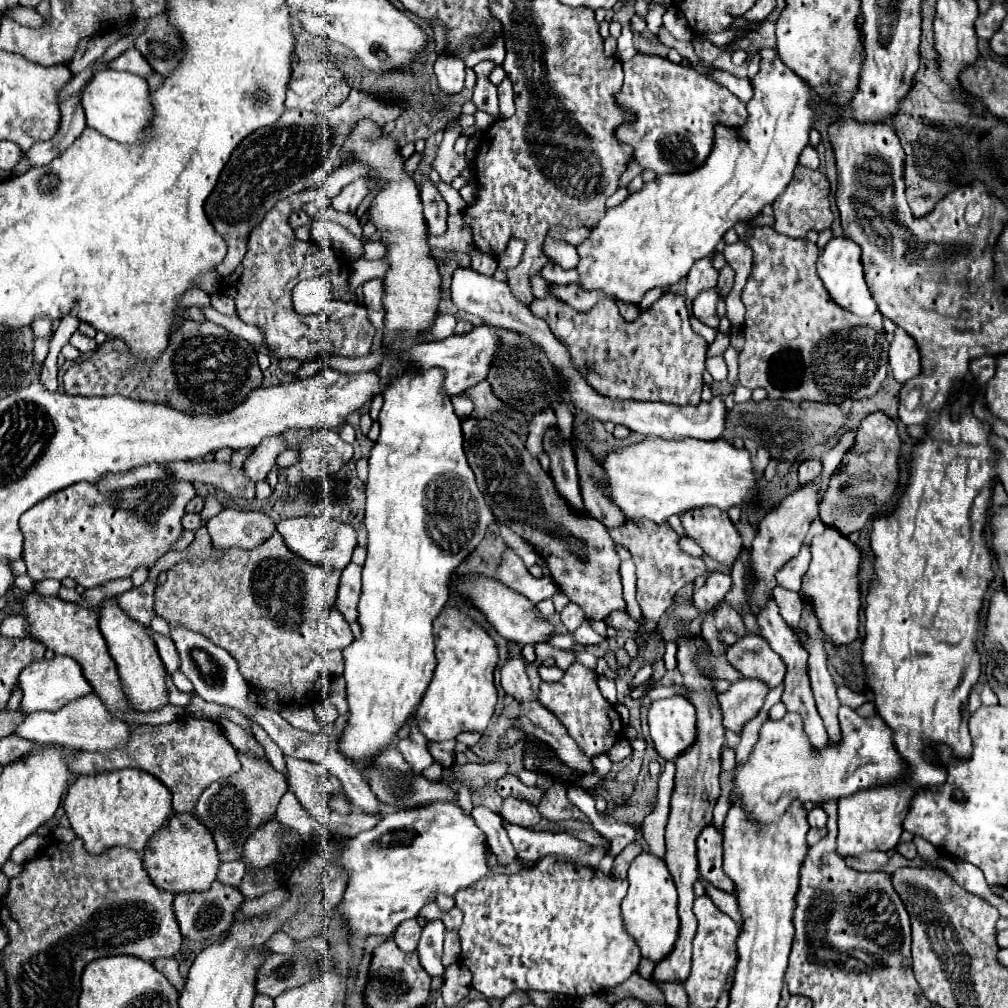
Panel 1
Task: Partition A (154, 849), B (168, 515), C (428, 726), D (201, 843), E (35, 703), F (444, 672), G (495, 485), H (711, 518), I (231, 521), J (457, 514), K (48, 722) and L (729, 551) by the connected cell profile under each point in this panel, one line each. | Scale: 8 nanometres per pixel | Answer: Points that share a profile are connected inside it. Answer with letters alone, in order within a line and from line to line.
A D
B
C F
E
G
H L
I
J
K

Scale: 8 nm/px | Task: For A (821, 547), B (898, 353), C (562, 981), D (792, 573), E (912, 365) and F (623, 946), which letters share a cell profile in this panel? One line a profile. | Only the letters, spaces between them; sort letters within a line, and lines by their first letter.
A
B E
C F
D

